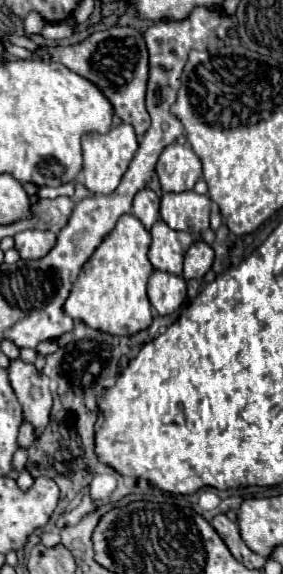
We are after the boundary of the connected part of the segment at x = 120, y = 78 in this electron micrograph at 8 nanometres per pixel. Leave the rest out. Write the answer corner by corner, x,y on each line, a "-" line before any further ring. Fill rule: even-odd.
113,27
107,31
93,33
87,41
71,45
71,47
55,47
55,49
41,49
35,53
41,59
53,59
63,63
69,71
85,77
93,85
101,89
101,93
113,105
115,115
135,127
137,139
145,135
151,127
151,117
145,109
145,91
147,91
147,47
143,35
131,27

